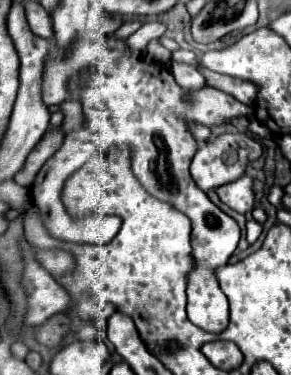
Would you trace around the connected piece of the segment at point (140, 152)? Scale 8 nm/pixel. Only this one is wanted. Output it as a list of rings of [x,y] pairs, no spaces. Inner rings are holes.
[[[90,32],[74,42],[68,50],[70,54],[60,60],[54,58],[54,50],[48,54],[44,66],[42,98],[46,106],[62,104],[66,100],[78,100],[82,104],[86,120],[80,130],[64,138],[62,148],[46,160],[30,188],[32,202],[40,210],[46,230],[54,238],[66,242],[94,246],[108,244],[122,226],[122,222],[118,222],[120,218],[86,216],[82,220],[74,220],[66,212],[64,204],[58,202],[58,196],[62,194],[66,180],[92,156],[108,154],[114,146],[130,148],[134,176],[138,178],[142,188],[146,188],[150,196],[162,202],[172,202],[182,214],[190,218],[195,266],[188,275],[188,319],[208,332],[222,332],[222,328],[228,326],[228,300],[218,288],[214,270],[226,264],[234,254],[240,242],[240,226],[234,218],[212,204],[210,198],[194,184],[188,171],[198,150],[198,142],[188,122],[214,128],[220,124],[228,124],[234,118],[248,116],[250,108],[240,104],[234,96],[216,88],[204,88],[194,94],[192,102],[182,102],[182,88],[176,84],[172,72],[146,54],[134,58],[126,40],[116,38],[114,34]],[[88,68],[94,68],[94,72],[86,78],[84,84],[76,86],[76,80]]]

